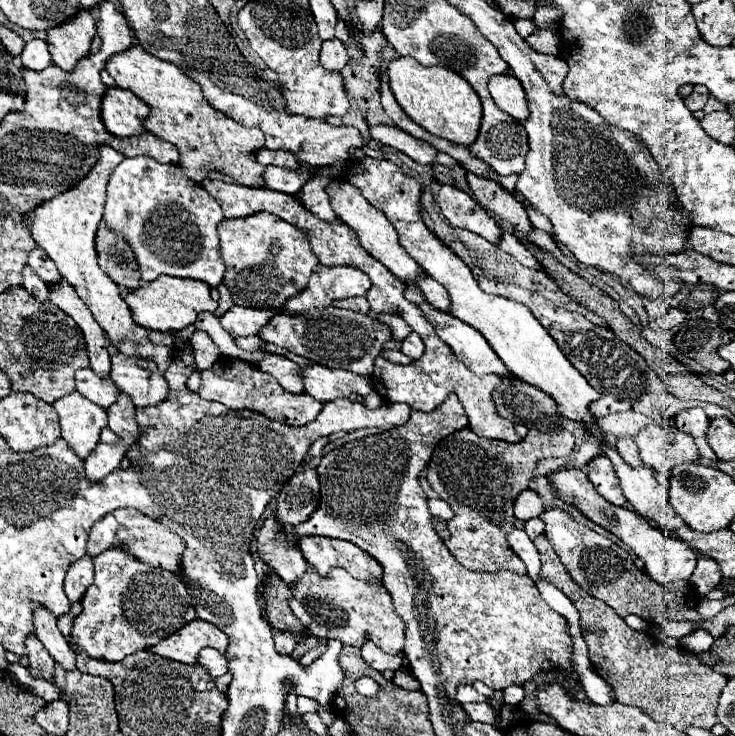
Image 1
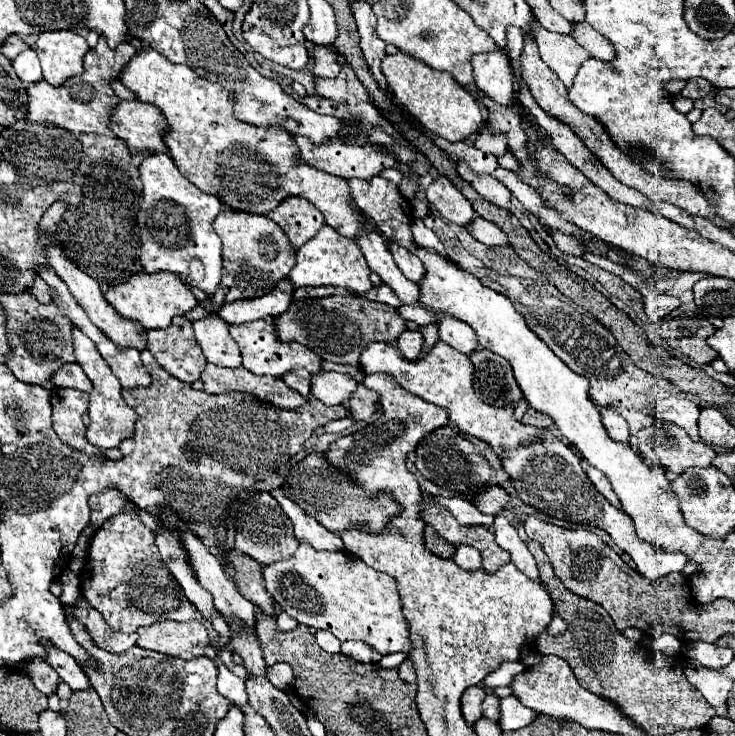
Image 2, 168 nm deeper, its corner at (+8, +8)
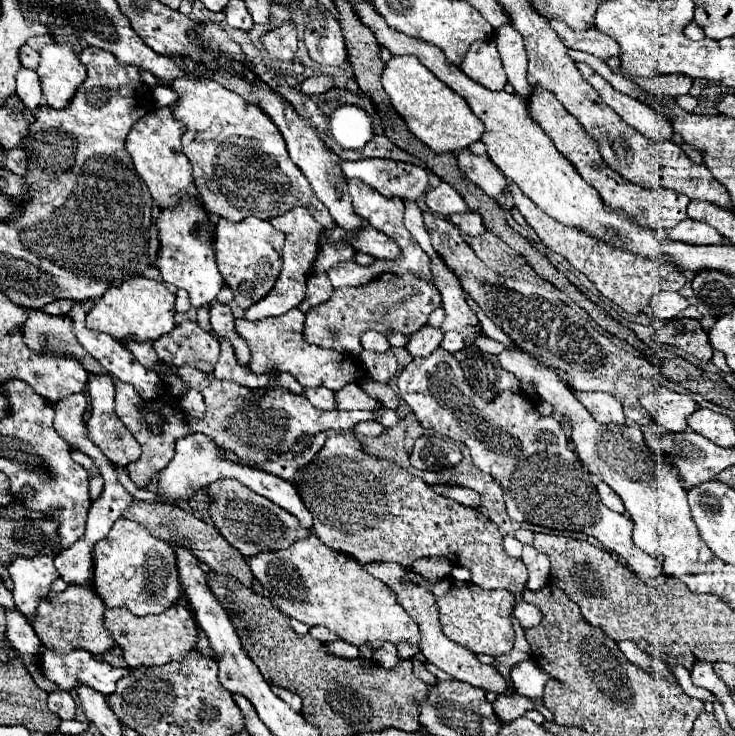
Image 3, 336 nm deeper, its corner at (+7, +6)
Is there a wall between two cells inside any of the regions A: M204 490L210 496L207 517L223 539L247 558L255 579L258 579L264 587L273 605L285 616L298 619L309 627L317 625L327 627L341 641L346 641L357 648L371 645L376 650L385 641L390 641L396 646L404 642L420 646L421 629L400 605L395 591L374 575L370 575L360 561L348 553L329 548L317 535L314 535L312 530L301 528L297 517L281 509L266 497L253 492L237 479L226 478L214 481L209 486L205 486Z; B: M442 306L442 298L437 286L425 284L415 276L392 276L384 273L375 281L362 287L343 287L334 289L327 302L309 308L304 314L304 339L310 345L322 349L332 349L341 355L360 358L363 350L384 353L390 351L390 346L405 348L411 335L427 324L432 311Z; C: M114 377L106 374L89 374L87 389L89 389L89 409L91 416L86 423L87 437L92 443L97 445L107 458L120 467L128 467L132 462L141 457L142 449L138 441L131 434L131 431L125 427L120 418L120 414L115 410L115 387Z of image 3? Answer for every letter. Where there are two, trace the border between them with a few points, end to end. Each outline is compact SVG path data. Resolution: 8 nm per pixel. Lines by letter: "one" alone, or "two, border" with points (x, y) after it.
A: two, border (311, 531), (307, 536), (295, 540), (284, 549), (259, 552), (248, 560)
B: two, border (390, 345), (376, 330), (367, 330), (360, 337), (360, 345), (364, 349)
C: one

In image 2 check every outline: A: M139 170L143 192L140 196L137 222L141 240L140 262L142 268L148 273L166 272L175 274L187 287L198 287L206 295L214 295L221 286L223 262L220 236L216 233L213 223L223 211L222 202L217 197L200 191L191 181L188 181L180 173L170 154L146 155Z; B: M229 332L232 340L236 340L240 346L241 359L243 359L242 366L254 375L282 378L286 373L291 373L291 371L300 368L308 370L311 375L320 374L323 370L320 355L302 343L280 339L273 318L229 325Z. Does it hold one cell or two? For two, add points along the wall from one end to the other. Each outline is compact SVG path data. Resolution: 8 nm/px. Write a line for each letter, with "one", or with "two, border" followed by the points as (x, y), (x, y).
A: one
B: one

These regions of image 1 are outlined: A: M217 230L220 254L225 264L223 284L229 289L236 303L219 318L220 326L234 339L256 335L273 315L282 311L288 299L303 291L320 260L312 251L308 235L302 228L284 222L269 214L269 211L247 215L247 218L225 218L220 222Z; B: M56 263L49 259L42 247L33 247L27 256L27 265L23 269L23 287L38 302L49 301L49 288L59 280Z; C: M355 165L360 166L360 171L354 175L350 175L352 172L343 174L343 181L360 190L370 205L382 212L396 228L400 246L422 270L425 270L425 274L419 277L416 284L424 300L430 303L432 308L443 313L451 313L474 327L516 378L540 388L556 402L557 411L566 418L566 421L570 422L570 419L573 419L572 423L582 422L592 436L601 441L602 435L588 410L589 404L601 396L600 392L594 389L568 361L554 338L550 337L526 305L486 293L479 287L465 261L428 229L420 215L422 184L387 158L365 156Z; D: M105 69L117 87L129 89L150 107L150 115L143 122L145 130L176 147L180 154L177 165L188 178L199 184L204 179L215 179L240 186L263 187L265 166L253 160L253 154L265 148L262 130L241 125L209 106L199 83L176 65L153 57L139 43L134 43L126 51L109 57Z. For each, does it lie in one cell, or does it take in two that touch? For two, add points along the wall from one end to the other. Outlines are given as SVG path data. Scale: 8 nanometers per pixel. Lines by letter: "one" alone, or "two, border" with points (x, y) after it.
A: two, border (235, 305), (274, 310), (276, 312)
B: two, border (27, 265), (38, 275), (49, 285)
C: two, border (425, 274), (437, 280), (449, 295), (451, 304), (448, 310), (450, 312)
D: one

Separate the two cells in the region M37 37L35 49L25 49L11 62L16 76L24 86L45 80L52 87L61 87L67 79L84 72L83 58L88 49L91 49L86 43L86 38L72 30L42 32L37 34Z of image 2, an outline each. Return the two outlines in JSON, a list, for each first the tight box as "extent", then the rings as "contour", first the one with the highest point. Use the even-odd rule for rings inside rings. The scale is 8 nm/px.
[{"extent":[35,30,88,87],"contour":[[[72,30],[48,31],[37,34],[35,46],[43,71],[43,80],[52,87],[61,87],[67,79],[84,72],[83,58],[88,49],[86,38]]]},{"extent":[11,48,43,86],"contour":[[[34,48],[25,49],[22,54],[13,59],[11,65],[16,71],[16,76],[24,83],[24,86],[39,83],[43,80],[43,71],[38,54]]]}]

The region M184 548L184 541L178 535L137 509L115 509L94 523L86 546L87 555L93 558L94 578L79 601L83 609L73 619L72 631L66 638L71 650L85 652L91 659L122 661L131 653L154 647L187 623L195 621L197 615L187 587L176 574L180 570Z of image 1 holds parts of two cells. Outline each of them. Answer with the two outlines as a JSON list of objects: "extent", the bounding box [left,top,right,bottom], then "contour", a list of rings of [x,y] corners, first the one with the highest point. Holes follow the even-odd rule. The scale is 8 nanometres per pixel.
[{"extent":[86,508,185,573],"contour":[[[120,508],[105,515],[103,519],[99,519],[90,528],[86,546],[87,555],[90,558],[95,558],[109,548],[121,548],[145,565],[177,573],[180,570],[181,555],[185,546],[184,541],[178,535],[169,531],[162,524],[154,522],[152,518],[143,515],[141,511],[132,508]]]},{"extent":[66,548,197,662],"contour":[[[109,548],[93,558],[94,578],[86,588],[80,604],[82,611],[73,619],[73,627],[66,642],[73,652],[85,652],[91,659],[108,662],[122,661],[131,653],[148,650],[170,635],[176,634],[187,623],[197,619],[187,587],[175,572],[145,565],[121,548]]]}]

